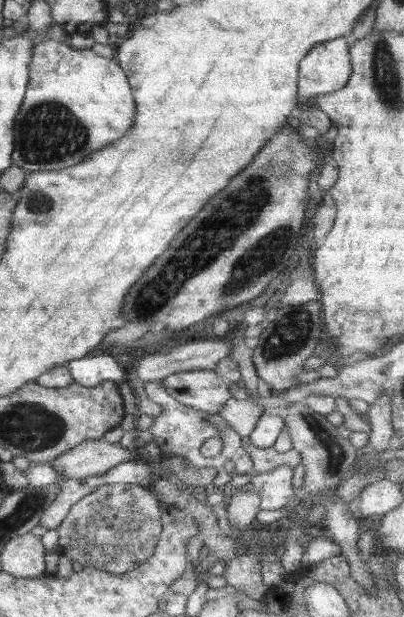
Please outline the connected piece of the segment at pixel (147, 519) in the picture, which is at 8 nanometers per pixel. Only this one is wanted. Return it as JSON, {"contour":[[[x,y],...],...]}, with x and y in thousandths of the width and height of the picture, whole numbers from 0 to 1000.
{"contour":[[[260,784],[203,806],[141,856],[146,898],[196,911],[205,919],[230,919],[300,938],[307,930],[364,914],[379,901],[401,864],[399,825],[403,818],[366,789],[347,784]]]}

